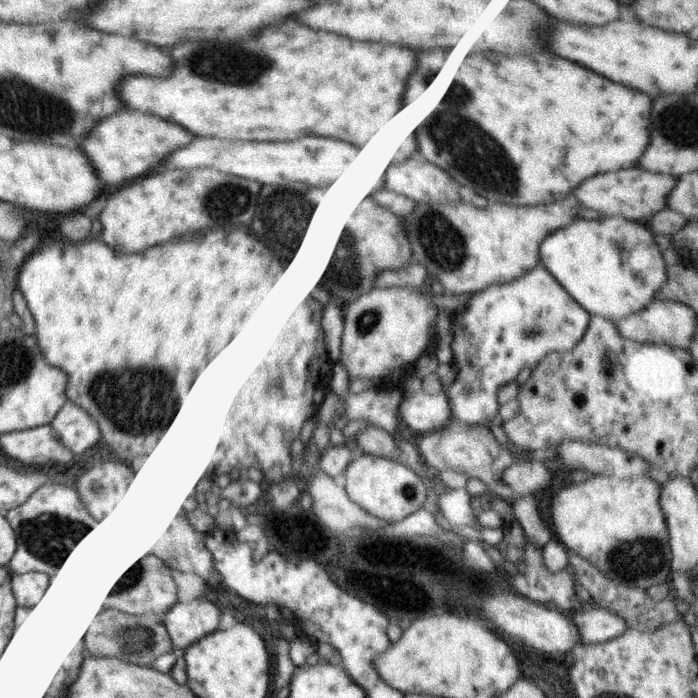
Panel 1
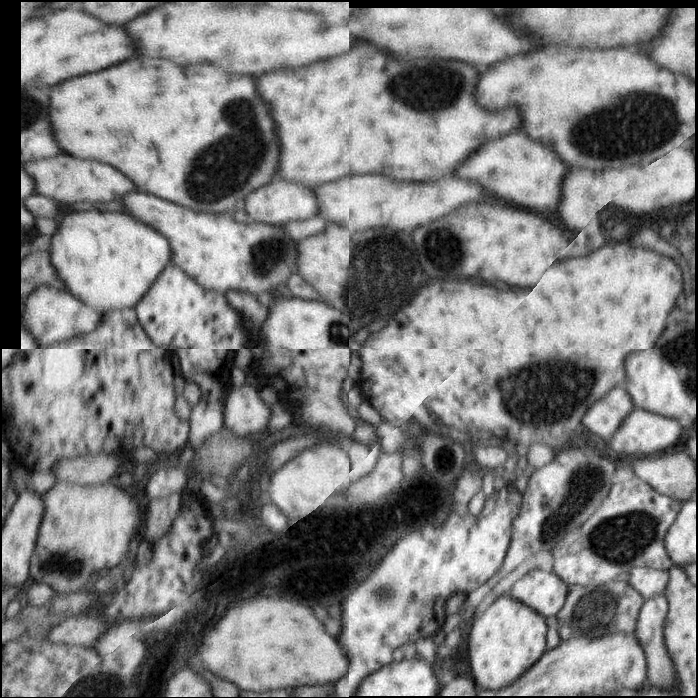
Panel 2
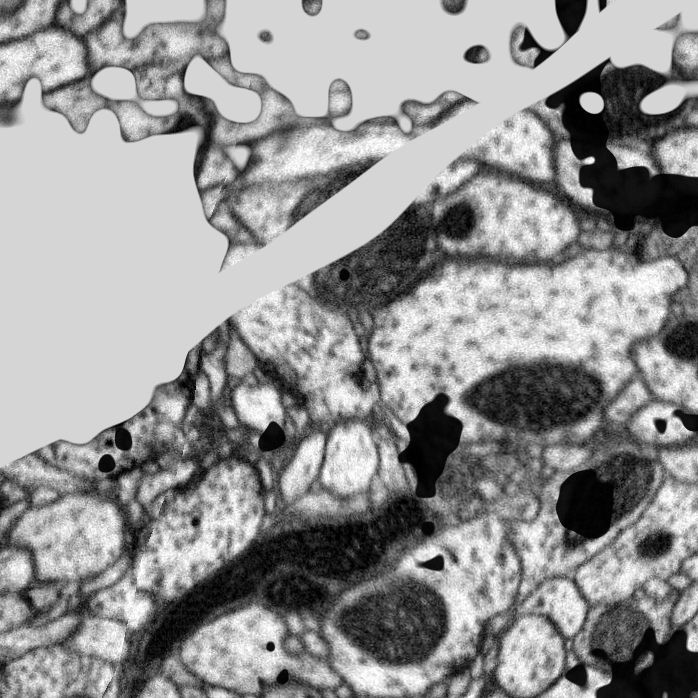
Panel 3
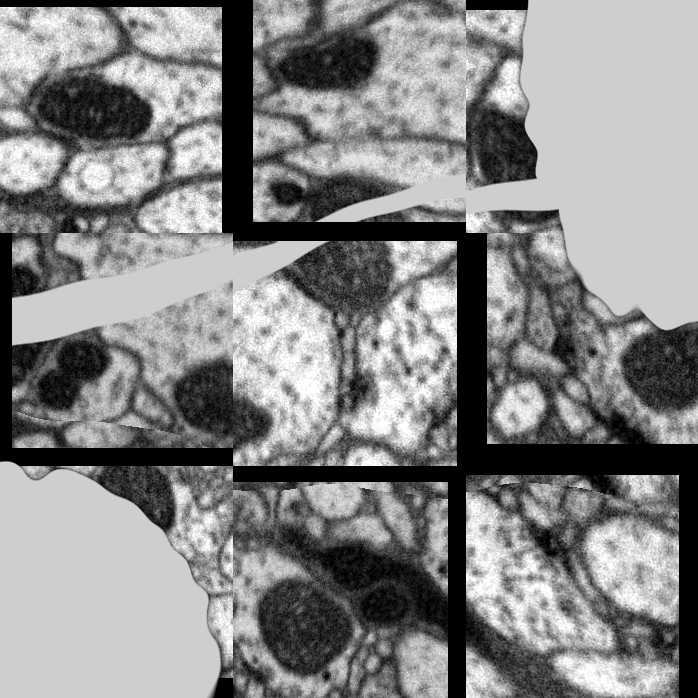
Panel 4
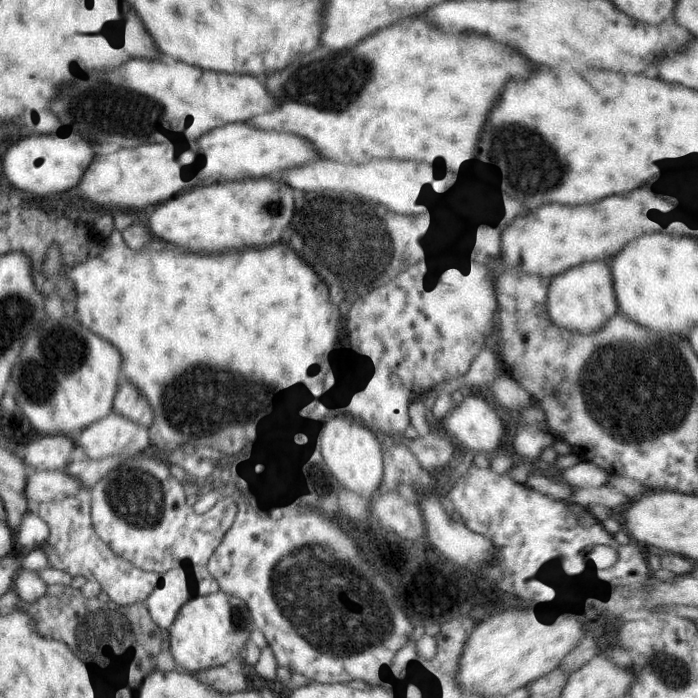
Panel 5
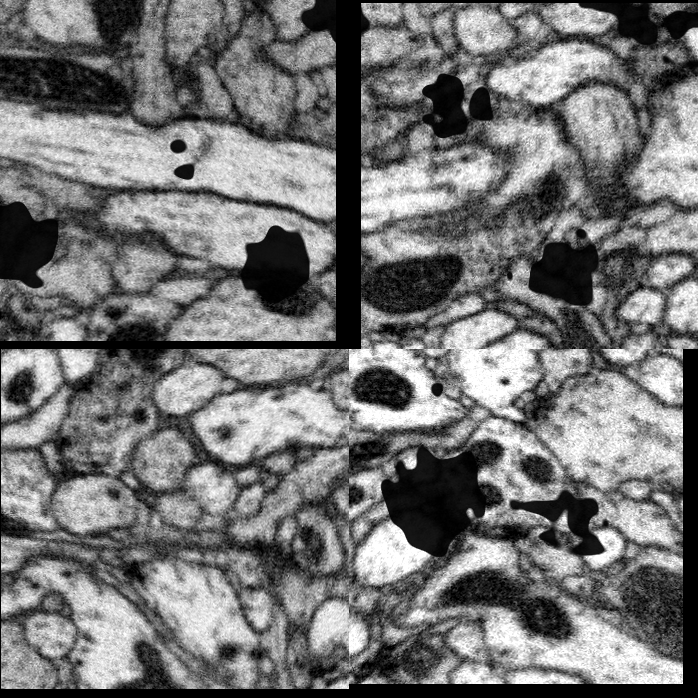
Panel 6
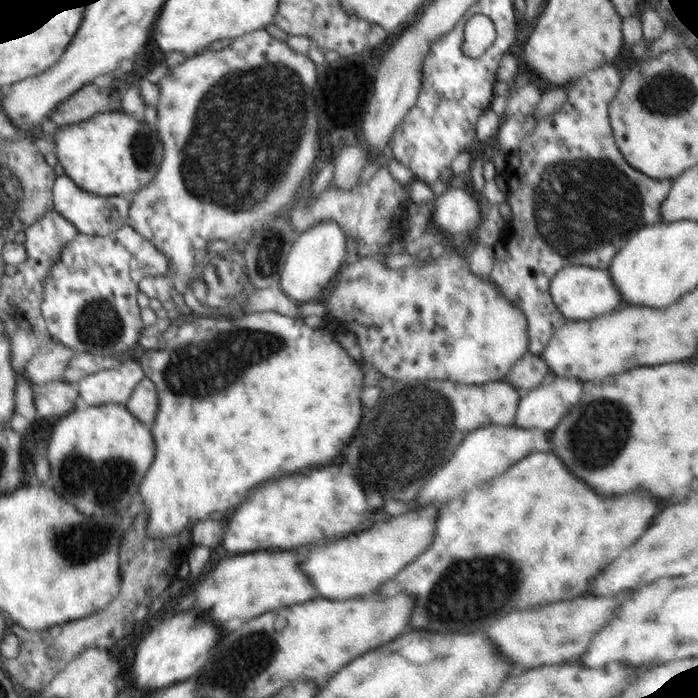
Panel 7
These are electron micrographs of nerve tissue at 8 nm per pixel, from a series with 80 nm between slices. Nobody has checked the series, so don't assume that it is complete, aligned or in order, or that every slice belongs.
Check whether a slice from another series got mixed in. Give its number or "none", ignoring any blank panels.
6

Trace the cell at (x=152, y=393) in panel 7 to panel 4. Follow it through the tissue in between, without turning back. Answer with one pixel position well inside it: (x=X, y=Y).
(x=143, y=403)

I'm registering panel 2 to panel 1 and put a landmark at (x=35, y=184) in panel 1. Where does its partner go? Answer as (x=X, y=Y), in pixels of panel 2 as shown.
(x=670, y=177)

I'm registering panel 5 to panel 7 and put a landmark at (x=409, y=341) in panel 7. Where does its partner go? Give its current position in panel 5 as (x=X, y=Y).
(x=393, y=324)

